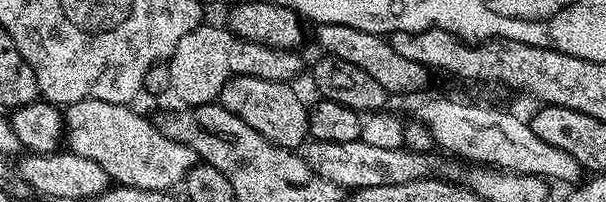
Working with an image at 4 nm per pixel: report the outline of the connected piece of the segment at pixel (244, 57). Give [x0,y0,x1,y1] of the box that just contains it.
[166,24,303,107]

